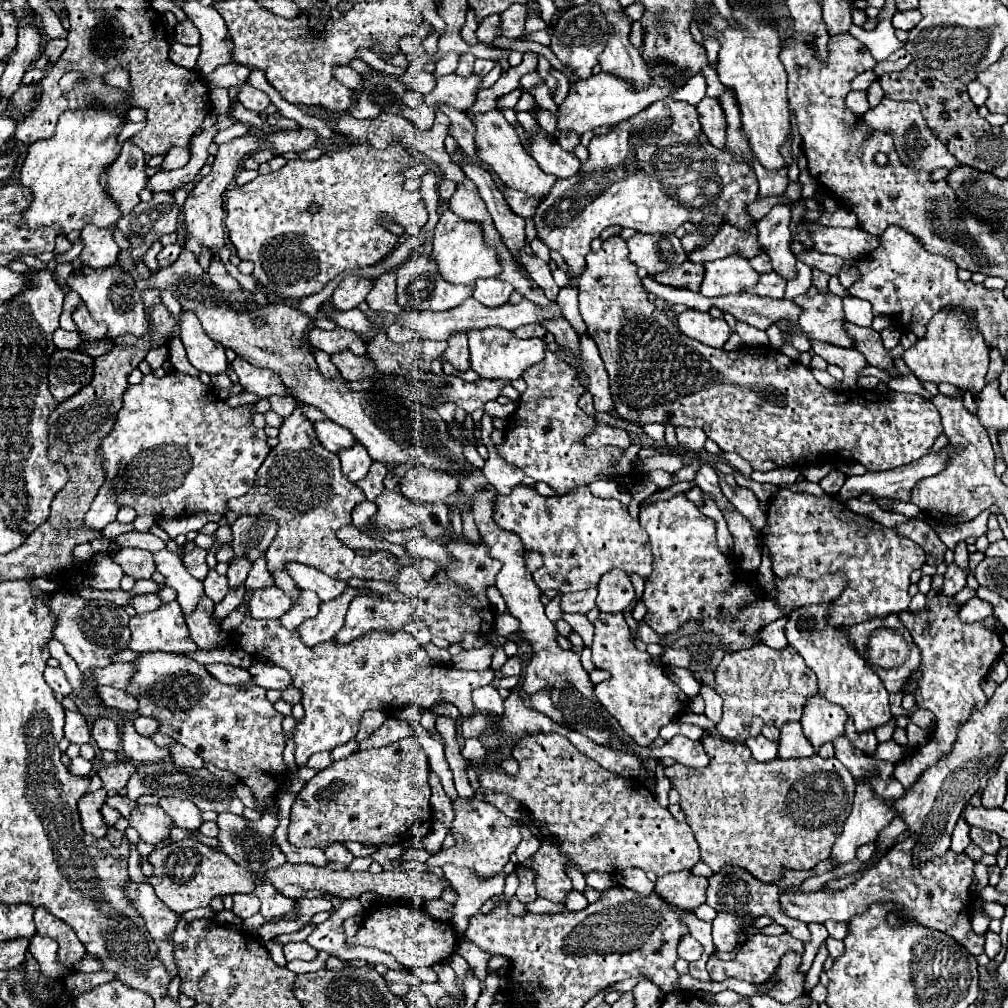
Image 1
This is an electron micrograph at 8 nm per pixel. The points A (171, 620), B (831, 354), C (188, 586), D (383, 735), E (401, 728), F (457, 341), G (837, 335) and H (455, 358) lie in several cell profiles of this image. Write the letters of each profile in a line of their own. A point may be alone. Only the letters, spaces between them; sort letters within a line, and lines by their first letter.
A
B
C
D E
F H
G

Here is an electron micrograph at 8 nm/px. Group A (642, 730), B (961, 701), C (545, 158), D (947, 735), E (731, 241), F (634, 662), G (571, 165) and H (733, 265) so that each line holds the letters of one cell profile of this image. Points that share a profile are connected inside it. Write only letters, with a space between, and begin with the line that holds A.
A F
B D
C G
E
H

